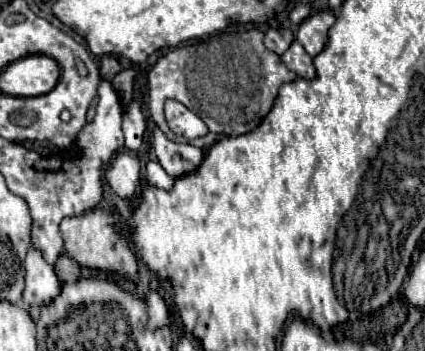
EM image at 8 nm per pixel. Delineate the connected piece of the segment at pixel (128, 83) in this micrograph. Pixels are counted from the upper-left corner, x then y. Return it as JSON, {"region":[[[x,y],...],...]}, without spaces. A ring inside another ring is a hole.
{"region":[[[131,67],[131,69],[125,69],[121,71],[115,79],[113,79],[113,89],[119,93],[123,105],[127,105],[133,97],[133,79],[135,79],[135,71],[137,67]]]}

